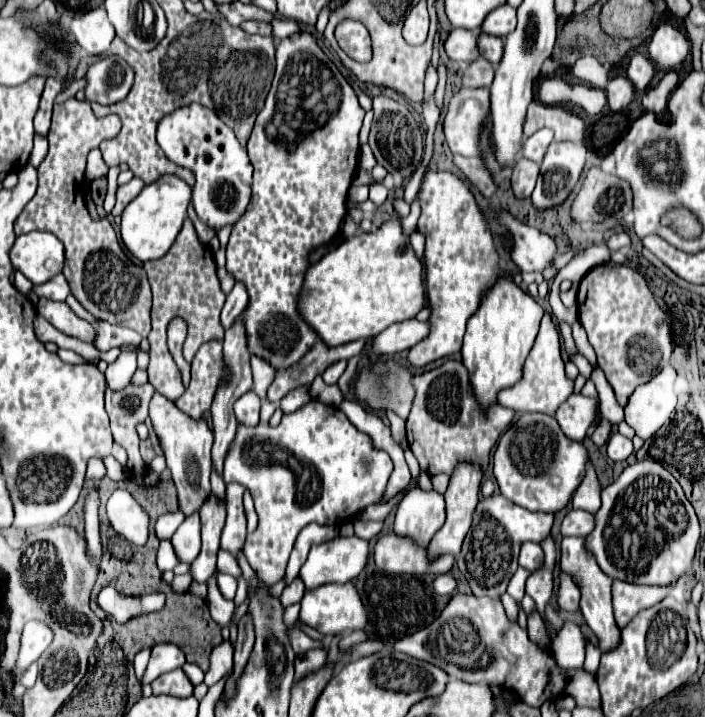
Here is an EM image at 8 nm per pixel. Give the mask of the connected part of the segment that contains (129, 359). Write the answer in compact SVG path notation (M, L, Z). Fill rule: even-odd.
M121 353L117 357L115 363L111 363L105 371L105 377L107 377L107 383L111 389L123 389L133 373L137 369L137 361L135 361L135 353Z

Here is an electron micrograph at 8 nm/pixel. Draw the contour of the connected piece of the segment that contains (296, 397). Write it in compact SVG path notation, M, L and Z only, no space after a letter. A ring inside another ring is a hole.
M297 387L297 391L291 391L289 395L285 395L285 397L281 399L281 409L283 409L283 413L293 413L293 411L301 409L303 403L311 401L309 389L311 389L311 387Z

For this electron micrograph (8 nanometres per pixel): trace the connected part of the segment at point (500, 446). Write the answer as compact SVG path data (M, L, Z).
M523 413L499 439L493 455L493 473L501 495L509 501L529 511L557 513L571 503L575 491L585 479L587 463L587 447L569 439L555 417L545 413Z

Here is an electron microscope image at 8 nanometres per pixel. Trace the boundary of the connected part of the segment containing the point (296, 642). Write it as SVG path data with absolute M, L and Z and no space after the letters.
M293 627L293 629L289 631L289 639L291 639L293 651L295 651L297 655L303 655L303 653L307 653L307 651L311 651L311 649L325 649L323 641L315 641L315 639L307 637L307 635L305 635L303 631L299 631L297 627Z

